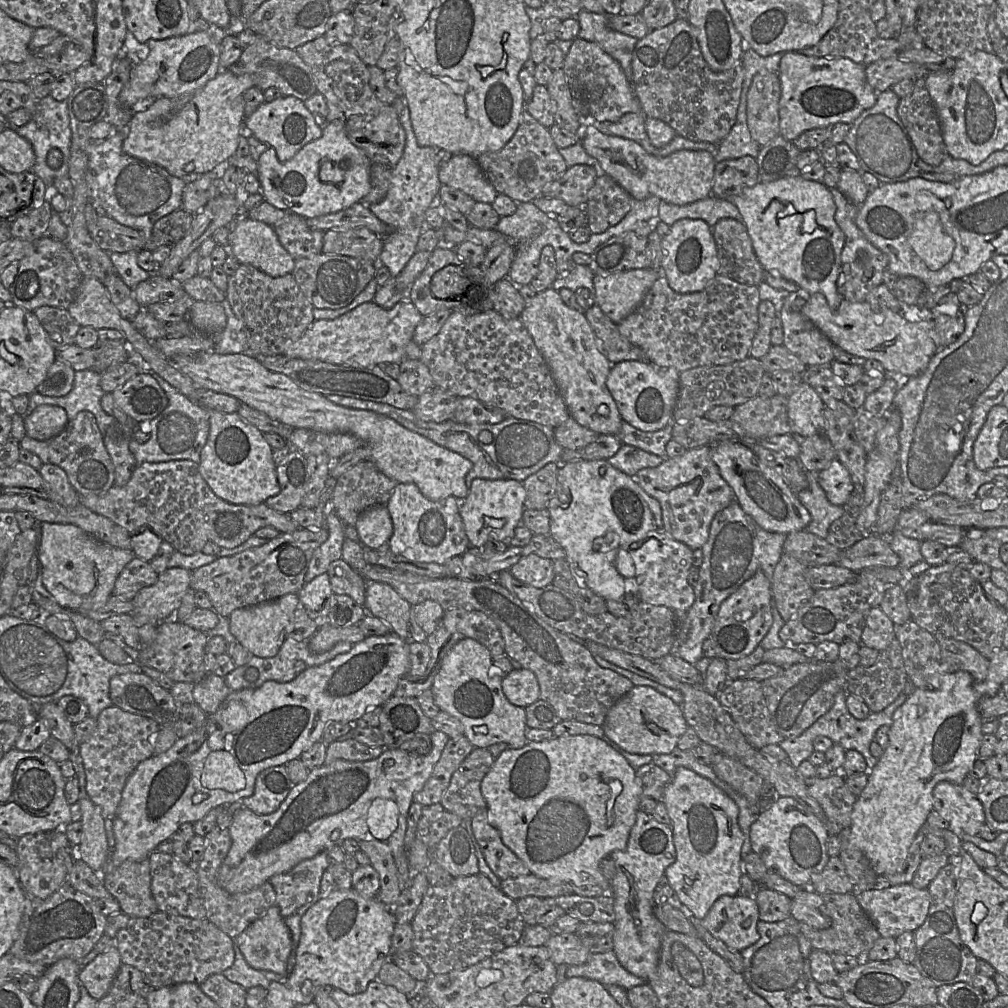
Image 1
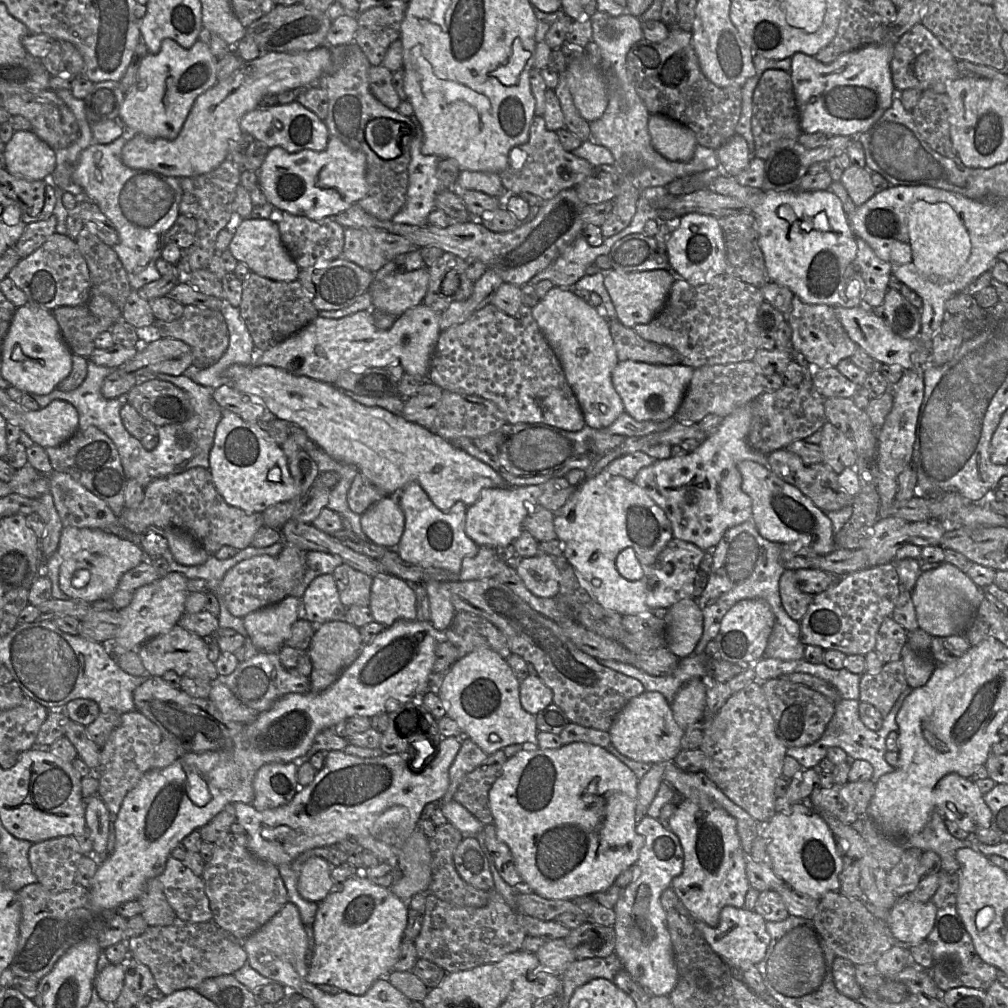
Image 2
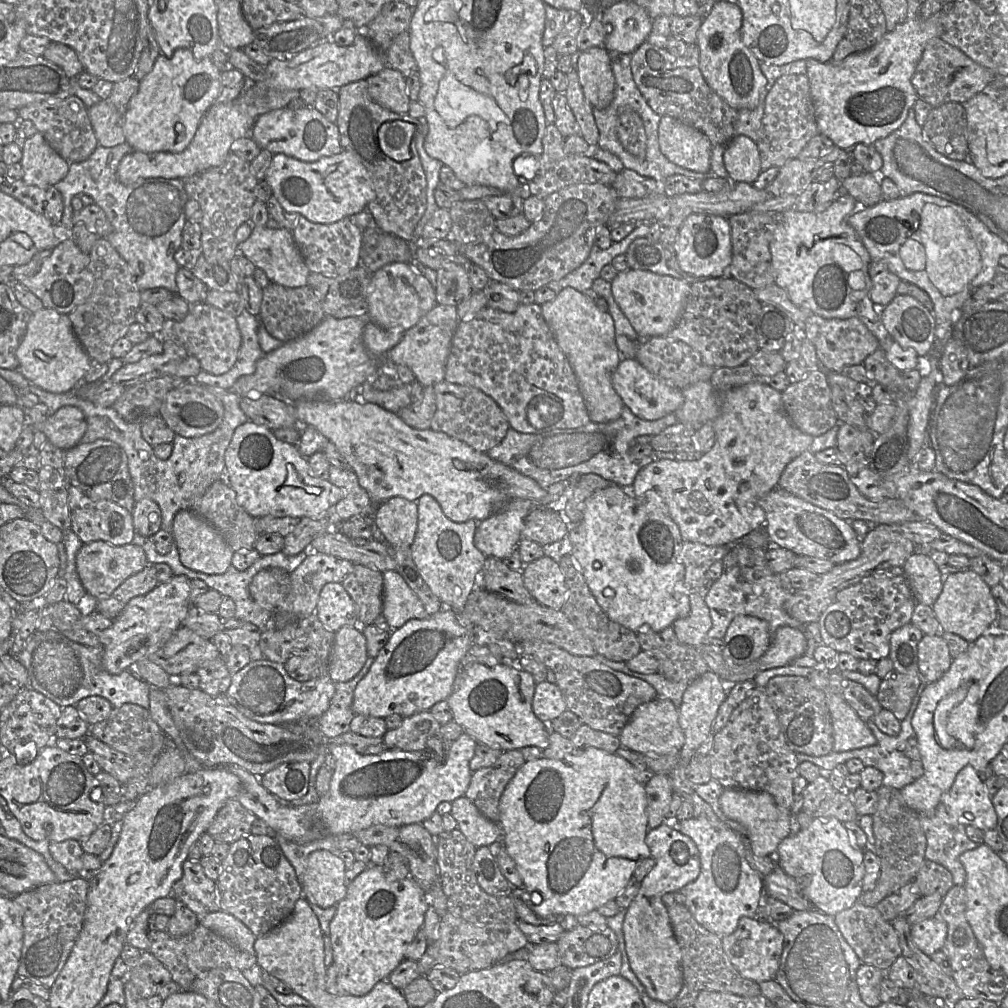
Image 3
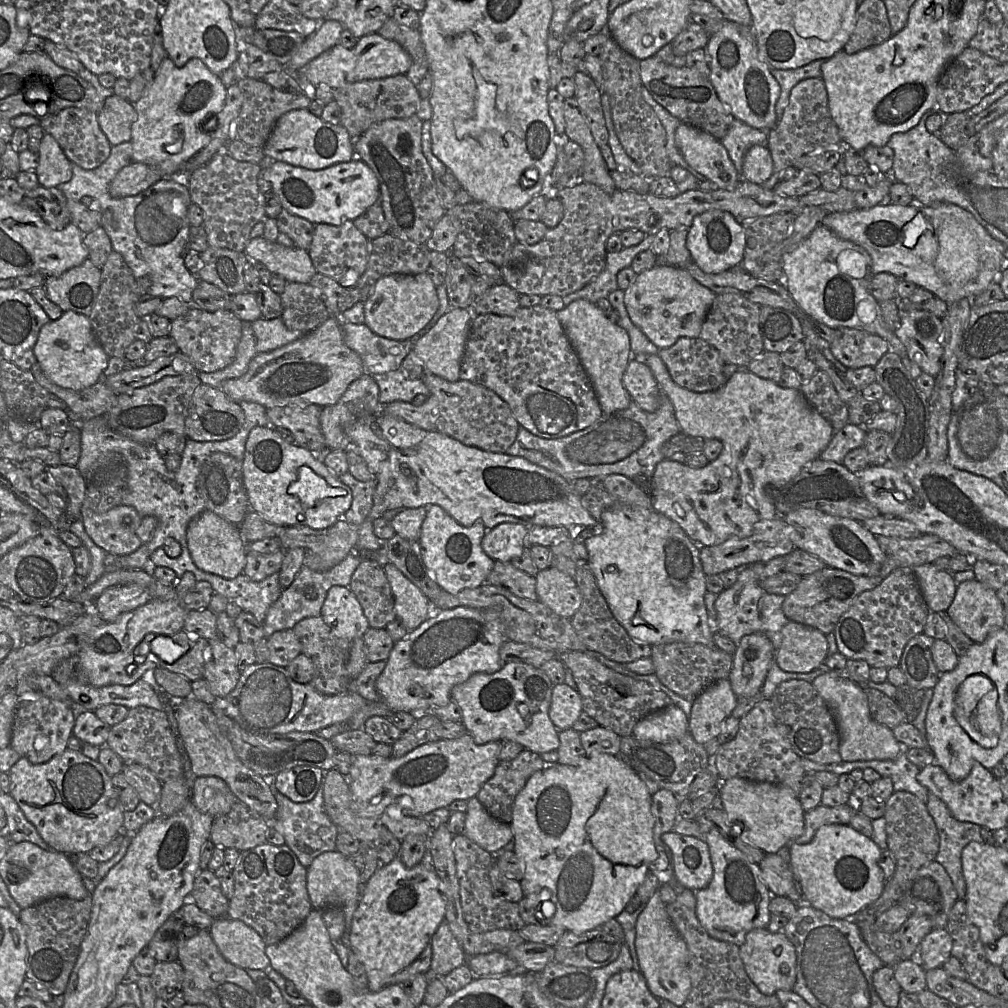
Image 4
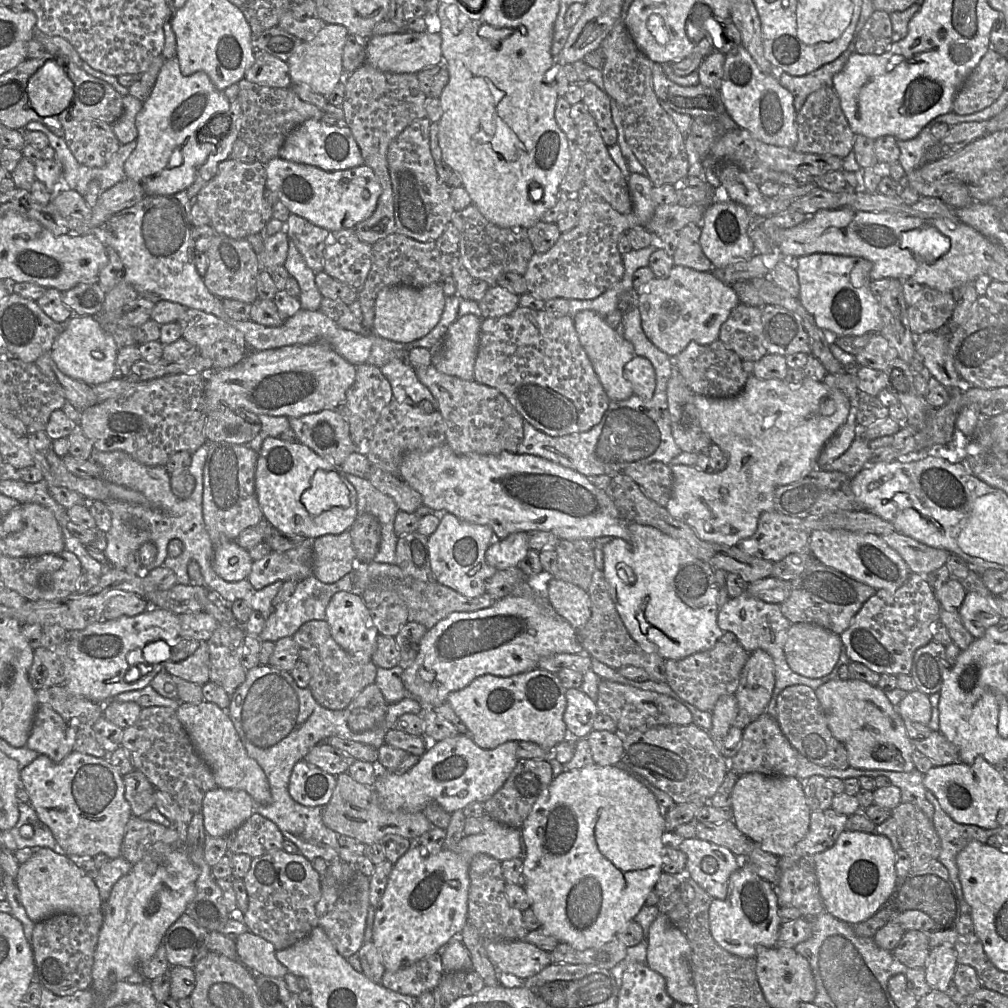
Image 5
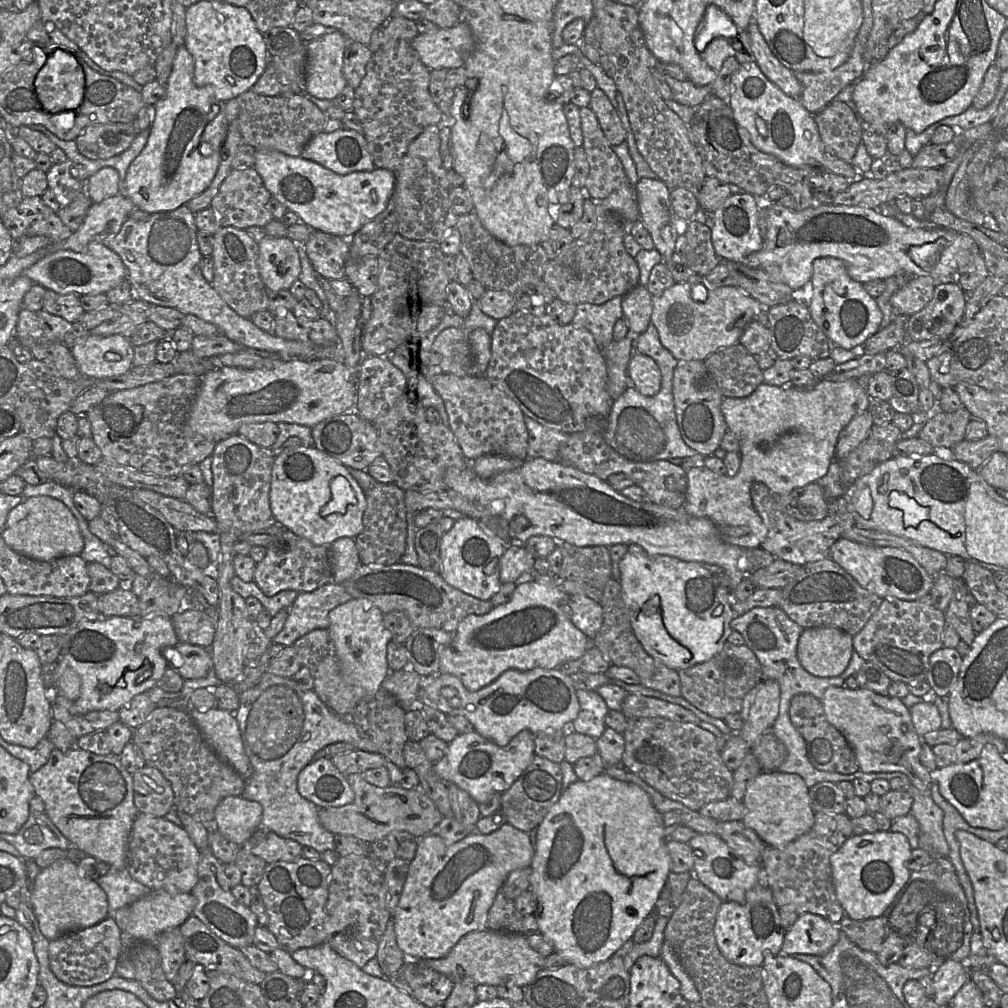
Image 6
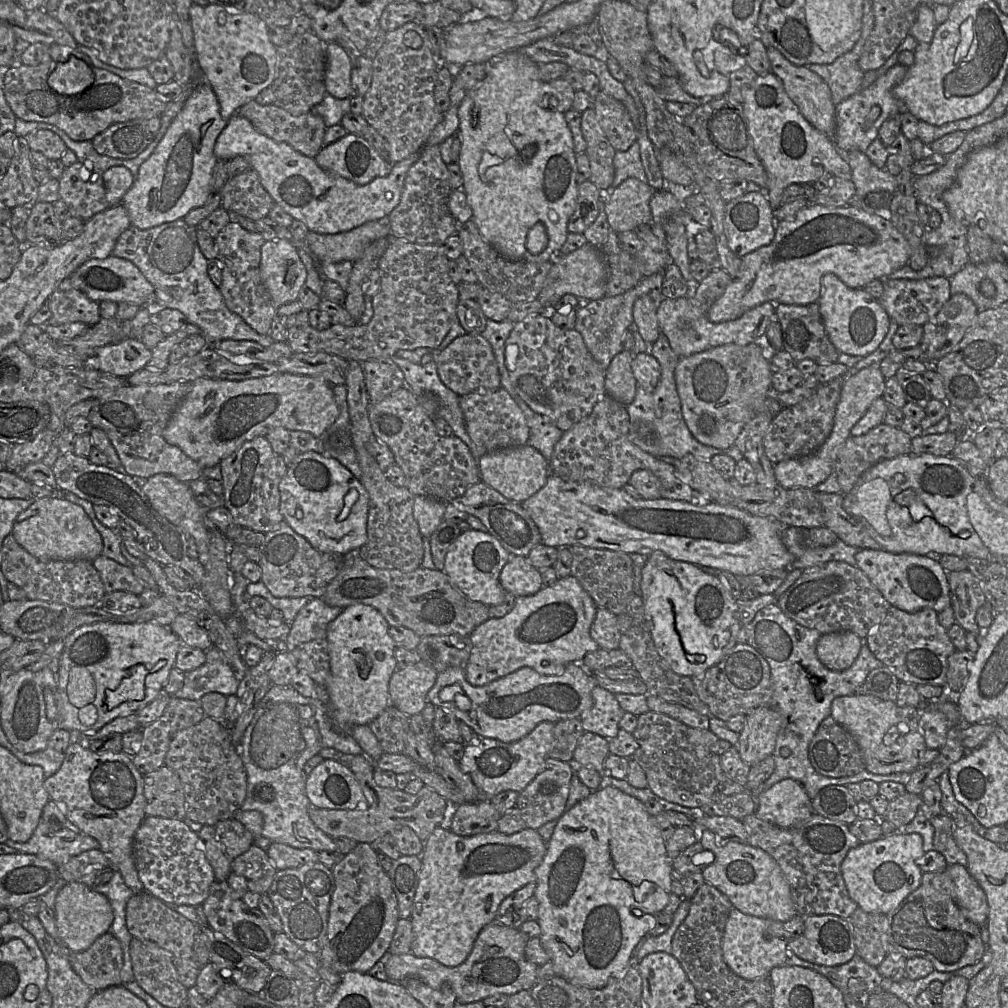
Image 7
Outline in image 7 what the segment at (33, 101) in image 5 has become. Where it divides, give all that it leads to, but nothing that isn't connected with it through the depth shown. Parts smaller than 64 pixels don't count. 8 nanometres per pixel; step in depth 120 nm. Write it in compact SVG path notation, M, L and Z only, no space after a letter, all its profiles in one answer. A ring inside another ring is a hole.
M70 57L58 62L48 77L48 84L57 92L77 95L94 82L94 73L85 61Z

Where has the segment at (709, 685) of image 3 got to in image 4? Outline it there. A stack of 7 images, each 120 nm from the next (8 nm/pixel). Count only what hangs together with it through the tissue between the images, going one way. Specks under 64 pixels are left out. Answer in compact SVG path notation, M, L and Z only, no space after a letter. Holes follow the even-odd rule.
M720 679L705 689L692 701L688 716L688 729L694 740L704 745L717 738L736 704L737 697L728 679Z

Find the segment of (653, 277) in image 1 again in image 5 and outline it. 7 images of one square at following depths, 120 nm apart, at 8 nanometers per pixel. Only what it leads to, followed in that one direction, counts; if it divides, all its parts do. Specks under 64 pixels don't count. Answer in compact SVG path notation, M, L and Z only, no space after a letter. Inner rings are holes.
M676 265L667 278L655 277L637 291L642 329L648 339L670 357L678 355L691 341L708 345L718 340L721 325L740 303L732 286L721 282L713 272Z

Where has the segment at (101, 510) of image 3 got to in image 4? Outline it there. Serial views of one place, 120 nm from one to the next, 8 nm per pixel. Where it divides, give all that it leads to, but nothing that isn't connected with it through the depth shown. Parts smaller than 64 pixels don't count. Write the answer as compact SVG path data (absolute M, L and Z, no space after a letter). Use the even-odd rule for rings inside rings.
M86 497L81 506L80 520L93 542L108 554L129 555L142 545L137 536L141 517L131 506L121 504L99 514L91 509Z

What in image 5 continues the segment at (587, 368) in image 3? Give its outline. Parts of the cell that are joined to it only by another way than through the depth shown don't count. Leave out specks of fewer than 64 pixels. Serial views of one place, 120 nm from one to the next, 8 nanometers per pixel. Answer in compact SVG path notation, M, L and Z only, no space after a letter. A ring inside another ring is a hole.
M582 310L573 317L581 346L586 352L593 369L610 401L622 401L633 395L627 375L627 365L635 356L632 344L620 336L605 321L605 318L592 310Z

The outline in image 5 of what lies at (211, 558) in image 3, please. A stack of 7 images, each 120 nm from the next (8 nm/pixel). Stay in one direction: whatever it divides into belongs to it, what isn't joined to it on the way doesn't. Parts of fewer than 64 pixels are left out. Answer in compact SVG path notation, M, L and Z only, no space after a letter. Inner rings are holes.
M236 541L222 542L214 548L213 569L227 582L246 580L252 564L249 551L241 548Z

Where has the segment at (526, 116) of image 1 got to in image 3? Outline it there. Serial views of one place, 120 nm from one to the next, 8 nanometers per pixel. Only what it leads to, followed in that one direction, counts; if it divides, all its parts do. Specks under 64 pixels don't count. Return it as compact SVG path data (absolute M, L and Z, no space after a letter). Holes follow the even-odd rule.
M547 124L545 135L543 137L543 152L538 158L538 167L536 171L531 169L529 174L524 175L523 183L529 189L532 196L544 199L548 195L559 191L573 184L603 184L611 185L617 175L604 162L598 161L592 157L584 155L573 155L564 151L564 137L554 124Z

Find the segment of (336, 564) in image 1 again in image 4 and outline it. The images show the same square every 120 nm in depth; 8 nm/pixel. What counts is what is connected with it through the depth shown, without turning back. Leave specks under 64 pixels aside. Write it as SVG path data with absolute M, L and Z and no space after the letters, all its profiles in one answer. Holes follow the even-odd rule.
M360 560L358 567L351 577L349 589L360 603L369 627L375 629L385 629L389 622L397 620L394 612L393 594L383 566L377 560Z

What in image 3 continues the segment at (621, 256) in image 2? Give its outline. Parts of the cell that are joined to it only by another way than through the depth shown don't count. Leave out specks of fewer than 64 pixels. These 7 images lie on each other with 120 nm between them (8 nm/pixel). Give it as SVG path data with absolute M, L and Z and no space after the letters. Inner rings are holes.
M645 237L633 240L624 256L629 269L669 275L689 284L706 279L696 278L684 272L677 262L675 252L667 251L658 241L652 241Z

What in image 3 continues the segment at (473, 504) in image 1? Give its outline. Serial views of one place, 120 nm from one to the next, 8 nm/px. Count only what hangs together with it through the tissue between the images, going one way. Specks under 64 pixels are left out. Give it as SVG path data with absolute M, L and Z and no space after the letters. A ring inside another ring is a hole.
M511 500L502 509L479 521L474 534L474 545L486 557L504 560L523 539L522 530L528 513L540 507L533 500Z

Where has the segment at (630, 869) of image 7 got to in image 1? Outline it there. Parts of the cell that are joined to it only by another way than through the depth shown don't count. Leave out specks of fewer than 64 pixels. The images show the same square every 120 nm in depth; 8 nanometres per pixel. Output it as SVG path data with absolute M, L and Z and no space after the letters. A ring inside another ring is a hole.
M582 734L559 736L539 742L528 741L522 748L504 750L495 758L491 769L481 781L481 792L487 804L492 825L498 829L504 844L525 863L530 873L555 884L592 884L598 885L606 891L610 882L601 873L599 864L602 859L609 857L613 851L626 848L630 831L636 821L636 813L639 810L641 786L636 770L608 742L596 736Z

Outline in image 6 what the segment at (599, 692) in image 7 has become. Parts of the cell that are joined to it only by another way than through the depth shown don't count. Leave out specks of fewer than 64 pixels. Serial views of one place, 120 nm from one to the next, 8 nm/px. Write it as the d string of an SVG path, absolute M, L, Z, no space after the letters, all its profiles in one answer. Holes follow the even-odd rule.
M577 690L576 695L580 710L571 724L571 729L598 739L606 729L605 717L610 709L596 691Z

